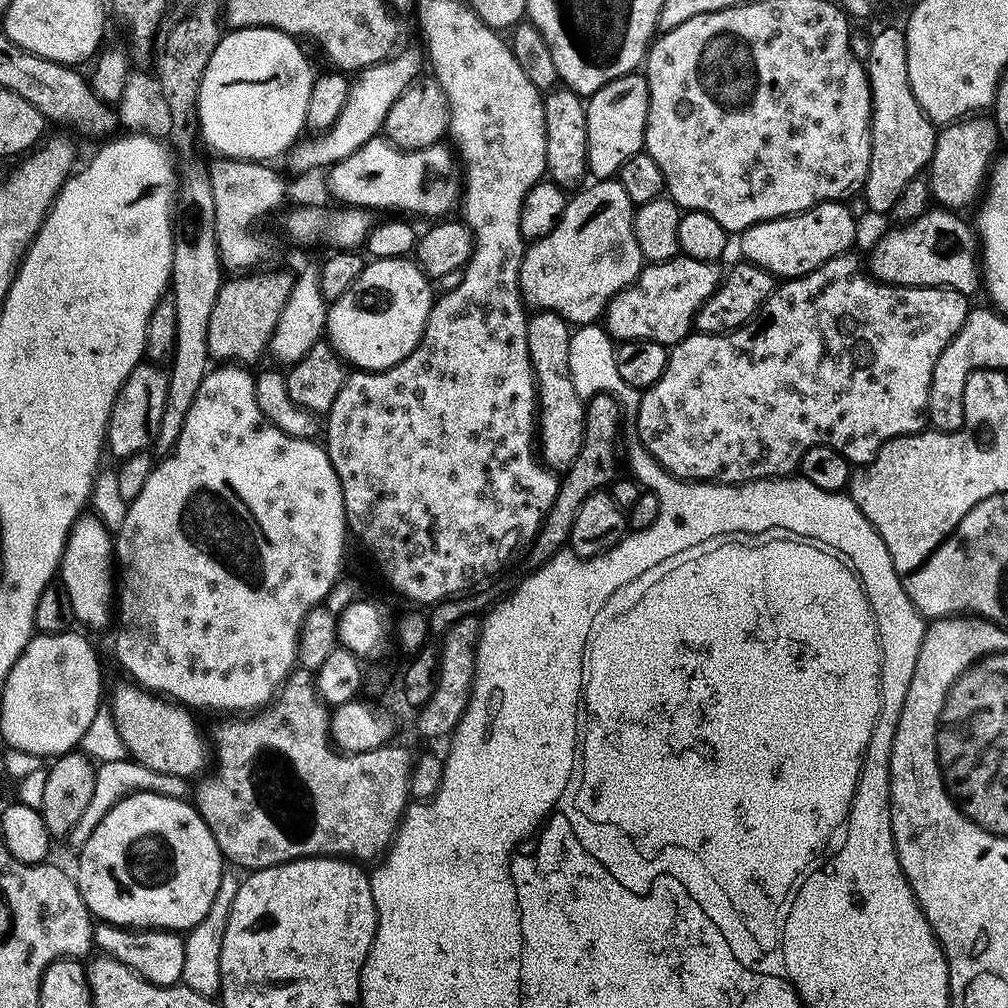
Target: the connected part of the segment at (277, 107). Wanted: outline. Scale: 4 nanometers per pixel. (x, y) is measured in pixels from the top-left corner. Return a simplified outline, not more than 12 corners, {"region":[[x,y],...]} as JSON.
{"region":[[237,28],[200,79],[200,136],[272,162],[314,79],[297,41]]}

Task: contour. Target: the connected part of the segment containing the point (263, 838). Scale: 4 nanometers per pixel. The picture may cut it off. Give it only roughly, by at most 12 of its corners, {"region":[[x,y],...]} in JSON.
{"region":[[314,673],[210,732],[243,870],[383,857],[414,752],[341,752]]}

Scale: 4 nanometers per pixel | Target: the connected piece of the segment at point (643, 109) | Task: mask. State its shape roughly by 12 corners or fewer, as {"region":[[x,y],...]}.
{"region":[[636,70],[587,97],[588,170],[615,177],[641,152],[648,78]]}

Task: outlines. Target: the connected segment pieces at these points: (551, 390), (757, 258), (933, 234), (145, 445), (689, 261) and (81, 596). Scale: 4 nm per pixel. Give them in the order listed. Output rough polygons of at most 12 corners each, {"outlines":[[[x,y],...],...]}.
{"outlines":[[[528,317],[543,463],[566,470],[584,441],[586,404],[570,374],[573,329]],[[827,200],[739,233],[740,252],[777,278],[849,251],[856,220]],[[929,207],[866,256],[884,284],[975,297],[973,225]],[[141,362],[112,407],[107,451],[124,461],[153,447],[168,373]],[[716,262],[645,263],[608,303],[616,342],[665,346],[693,331]],[[72,525],[58,569],[77,621],[114,620],[114,536]]]}

